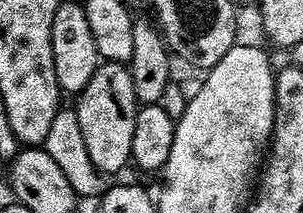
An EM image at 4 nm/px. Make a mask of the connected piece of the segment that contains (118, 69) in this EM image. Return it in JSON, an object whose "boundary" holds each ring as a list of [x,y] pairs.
{"boundary":[[[100,61],[89,84],[77,95],[79,106],[74,107],[81,124],[81,136],[85,136],[85,152],[93,160],[95,169],[104,176],[115,174],[123,165],[131,162],[133,128],[137,103],[133,92],[131,71],[122,62]]]}

